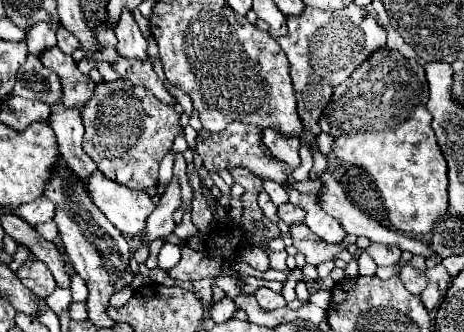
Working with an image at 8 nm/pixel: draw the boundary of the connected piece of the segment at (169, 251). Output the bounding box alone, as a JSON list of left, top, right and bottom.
[157,243,181,271]

